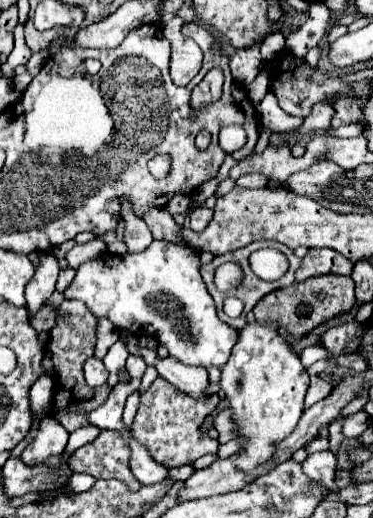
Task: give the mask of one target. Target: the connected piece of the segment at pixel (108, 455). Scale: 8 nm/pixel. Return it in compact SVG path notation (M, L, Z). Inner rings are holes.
M102 431L96 441L74 451L70 465L76 473L88 473L94 479L118 479L130 491L138 491L140 483L128 469L130 449L118 431Z

